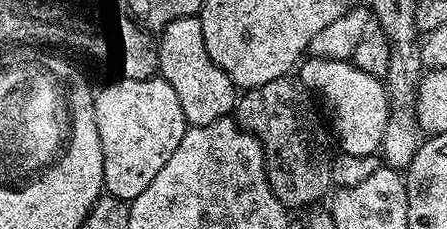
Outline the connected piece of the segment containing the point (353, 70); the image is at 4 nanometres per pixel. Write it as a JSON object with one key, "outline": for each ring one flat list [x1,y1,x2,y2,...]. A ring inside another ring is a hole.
{"outline":[[308,58,308,63,304,62,298,68,297,79,308,92,320,95,327,102,327,107,331,110,331,119,335,122,335,135,339,138,339,147,347,155,371,155,380,150,383,145,383,134,387,124,389,114,389,100,387,88,378,78,363,72,361,68,355,67,353,62,333,59]]}

